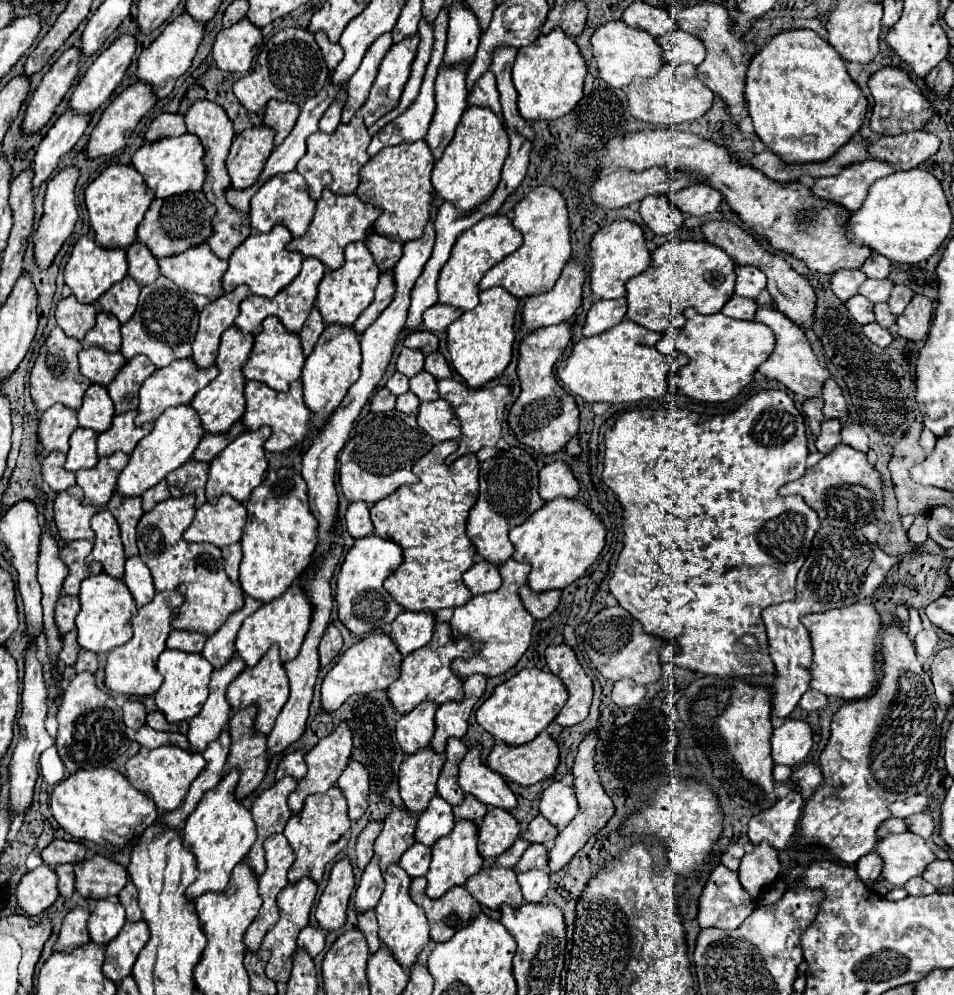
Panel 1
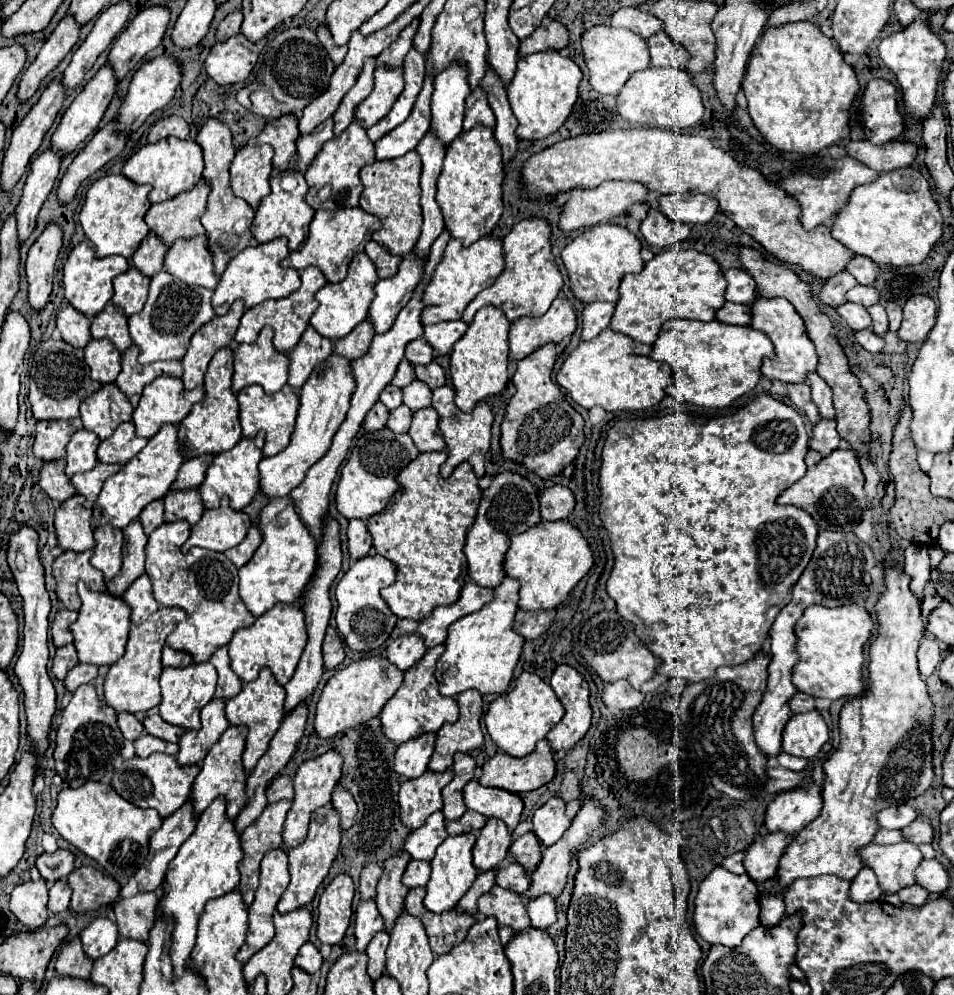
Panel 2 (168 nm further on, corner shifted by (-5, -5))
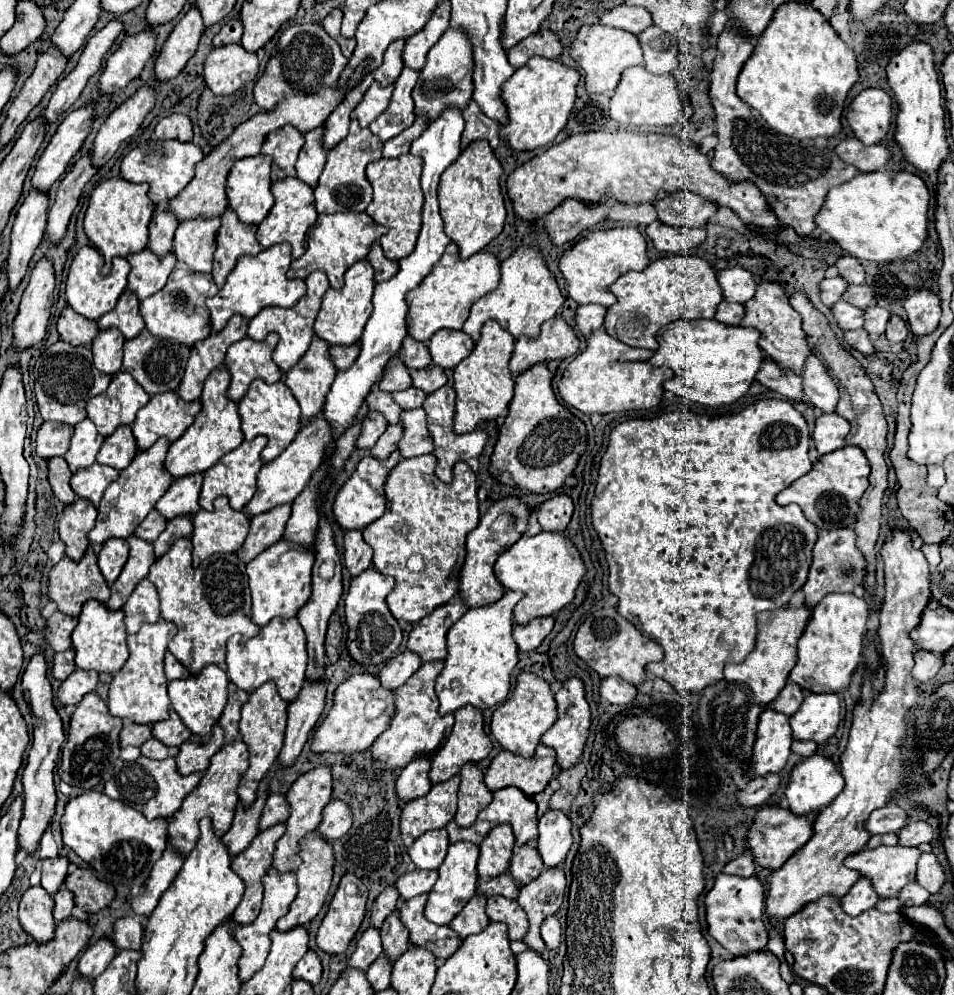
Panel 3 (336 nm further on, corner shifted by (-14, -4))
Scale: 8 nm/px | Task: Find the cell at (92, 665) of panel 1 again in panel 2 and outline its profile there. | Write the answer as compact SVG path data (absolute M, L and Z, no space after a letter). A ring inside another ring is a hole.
M77 664L77 666L73 666L73 668L67 672L67 676L65 676L65 680L63 680L65 690L67 690L67 692L73 692L73 690L77 690L77 688L83 686L83 684L93 684L95 676L97 676L97 666Z

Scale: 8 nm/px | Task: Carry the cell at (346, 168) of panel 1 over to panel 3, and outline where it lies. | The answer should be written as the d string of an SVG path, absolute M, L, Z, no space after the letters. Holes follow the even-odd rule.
M356 119L350 123L350 133L336 147L328 151L328 161L314 189L318 213L338 213L338 211L366 211L372 201L372 185L366 179L366 165L382 157L382 141L370 131L362 129Z

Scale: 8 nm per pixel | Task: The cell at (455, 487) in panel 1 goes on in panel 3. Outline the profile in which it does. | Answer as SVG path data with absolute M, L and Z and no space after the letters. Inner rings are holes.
M434 455L402 459L402 463L398 463L390 471L384 487L388 497L388 509L380 519L376 519L364 529L364 539L374 549L374 567L380 573L392 575L396 579L396 585L390 591L386 603L396 619L404 619L408 623L418 623L422 617L432 613L438 605L448 603L458 593L460 579L458 579L458 573L452 573L452 571L456 567L456 561L466 553L466 535L472 529L476 529L480 523L476 475L468 467L468 463L460 461L454 465L452 483L442 483L434 475L436 465L438 465L438 459L434 459Z

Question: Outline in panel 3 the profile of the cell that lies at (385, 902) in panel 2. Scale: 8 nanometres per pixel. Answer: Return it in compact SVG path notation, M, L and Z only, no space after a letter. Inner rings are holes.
M398 909L392 911L392 915L386 917L382 929L382 945L384 945L384 955L388 955L392 961L398 959L406 949L408 949L408 931L402 927L402 921L398 919Z

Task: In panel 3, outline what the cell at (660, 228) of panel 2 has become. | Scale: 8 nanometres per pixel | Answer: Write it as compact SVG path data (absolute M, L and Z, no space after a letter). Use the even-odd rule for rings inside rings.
M650 223L646 227L648 237L652 239L654 247L658 251L666 251L666 253L680 253L686 249L692 249L696 245L700 245L706 239L706 231L704 229L688 229L688 227L672 227L666 223Z

